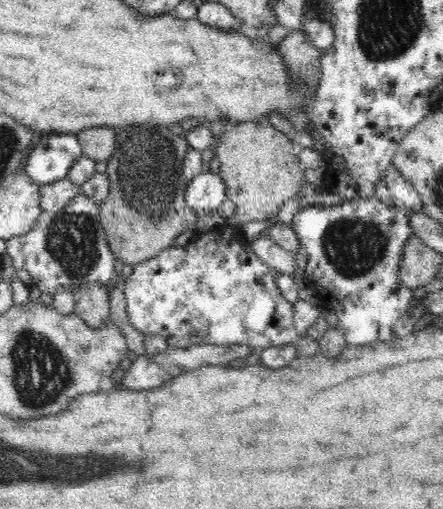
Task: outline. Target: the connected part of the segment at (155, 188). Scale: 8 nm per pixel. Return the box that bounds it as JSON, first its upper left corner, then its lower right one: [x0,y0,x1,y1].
[100,125,197,265]

